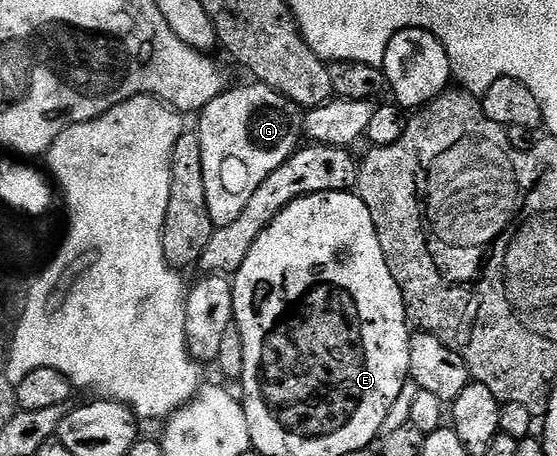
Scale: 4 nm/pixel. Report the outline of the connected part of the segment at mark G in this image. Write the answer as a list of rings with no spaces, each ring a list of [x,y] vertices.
[[[248,81],[245,87],[226,89],[210,105],[199,112],[200,128],[198,134],[202,145],[202,177],[206,181],[206,209],[210,209],[213,228],[225,227],[242,214],[246,201],[254,197],[254,189],[281,167],[302,143],[304,121],[301,108],[292,103],[282,93],[270,89],[265,83]]]

